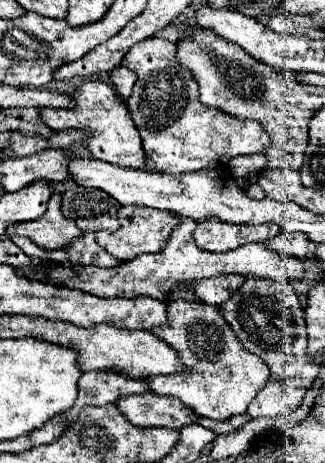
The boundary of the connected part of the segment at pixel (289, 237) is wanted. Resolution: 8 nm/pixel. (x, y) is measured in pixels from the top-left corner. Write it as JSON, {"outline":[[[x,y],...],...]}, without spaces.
{"outline":[[[279,232],[275,238],[265,242],[269,250],[279,254],[289,254],[291,258],[299,258],[299,260],[305,260],[307,244],[309,244],[309,238],[303,232]]]}

